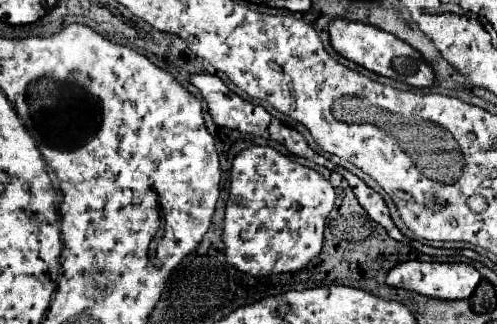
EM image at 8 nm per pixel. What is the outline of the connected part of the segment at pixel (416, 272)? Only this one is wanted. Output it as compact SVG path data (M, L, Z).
M406 261L390 269L386 283L392 287L402 287L436 299L466 299L472 295L480 283L480 273L468 263L424 263L424 261Z

